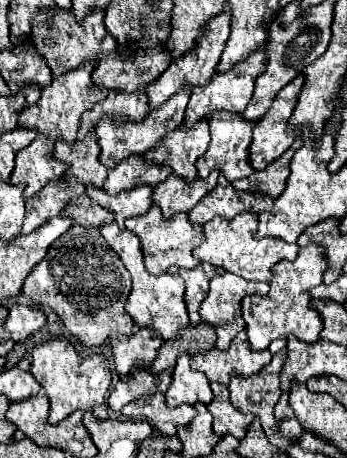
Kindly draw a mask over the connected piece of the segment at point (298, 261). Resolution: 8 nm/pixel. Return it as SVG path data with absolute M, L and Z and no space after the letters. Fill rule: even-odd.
M305 246L299 250L293 262L283 260L273 266L273 278L269 282L271 290L267 296L247 296L241 302L241 312L245 320L245 332L251 344L251 350L267 350L267 346L277 338L287 338L289 334L301 342L313 344L319 340L323 322L319 314L311 308L309 290L323 282L323 270L327 268L325 250L321 246Z

